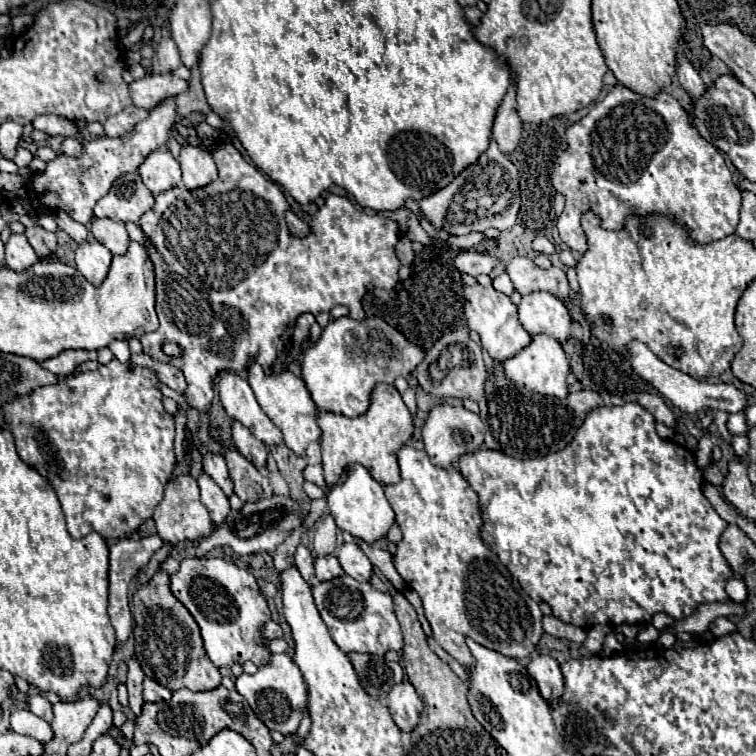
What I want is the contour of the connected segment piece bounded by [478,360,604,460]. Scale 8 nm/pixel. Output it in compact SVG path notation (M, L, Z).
M494 360L492 374L488 374L484 384L484 398L478 404L482 422L486 426L484 446L526 460L562 450L572 440L574 428L578 428L578 424L582 424L586 418L586 412L590 412L590 408L602 406L604 400L590 388L572 392L566 398L542 398L542 394L536 392L520 392L518 386L506 378L504 364L500 360Z

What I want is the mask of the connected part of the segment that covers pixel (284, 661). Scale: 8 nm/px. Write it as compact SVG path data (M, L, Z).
M272 654L270 662L260 666L256 674L246 674L246 672L240 674L236 678L236 690L244 696L254 714L270 730L278 730L282 734L298 730L302 712L306 708L306 684L298 666L292 662L290 654Z

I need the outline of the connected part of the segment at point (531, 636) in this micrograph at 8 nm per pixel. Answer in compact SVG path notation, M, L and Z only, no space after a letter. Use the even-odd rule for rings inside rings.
M404 446L398 452L400 482L384 486L396 512L402 540L394 554L396 572L420 594L434 640L462 666L474 662L464 636L508 658L530 656L544 630L542 612L482 538L482 514L476 492L454 466L432 466L424 450Z

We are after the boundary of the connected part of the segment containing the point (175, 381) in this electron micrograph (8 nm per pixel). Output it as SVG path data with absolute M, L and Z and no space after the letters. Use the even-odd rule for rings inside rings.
M132 354L130 360L136 362L136 364L142 364L142 367L154 370L160 382L166 384L168 388L176 390L178 394L184 394L184 392L186 392L186 388L188 388L186 378L182 376L182 372L180 372L176 366L172 366L172 364L164 363L153 358L148 358L148 356L144 356L144 354L140 354L140 356Z

